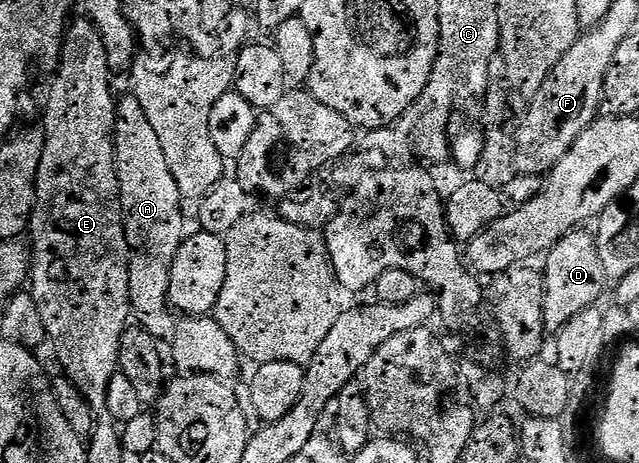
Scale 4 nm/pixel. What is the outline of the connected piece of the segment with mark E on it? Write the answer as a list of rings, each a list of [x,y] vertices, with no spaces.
[[[82,19],[77,21],[75,25],[72,23],[66,33],[65,45],[61,52],[61,63],[58,65],[58,67],[60,66],[59,77],[56,78],[55,85],[51,88],[51,97],[47,100],[47,113],[44,114],[43,121],[41,121],[41,127],[44,134],[47,135],[47,141],[41,158],[39,177],[35,180],[35,210],[31,214],[29,225],[29,237],[31,236],[31,244],[29,243],[31,251],[29,256],[29,291],[36,302],[37,310],[41,314],[41,319],[47,331],[47,340],[51,344],[52,342],[55,343],[55,352],[59,355],[59,364],[67,371],[64,372],[66,379],[70,380],[71,385],[83,395],[85,402],[88,404],[91,396],[109,394],[109,381],[113,378],[113,374],[119,371],[121,338],[132,319],[133,309],[131,295],[129,294],[131,251],[127,248],[127,239],[123,229],[123,209],[119,206],[119,183],[115,173],[115,106],[117,100],[114,95],[111,97],[112,77],[107,71],[105,46],[90,19]]]

